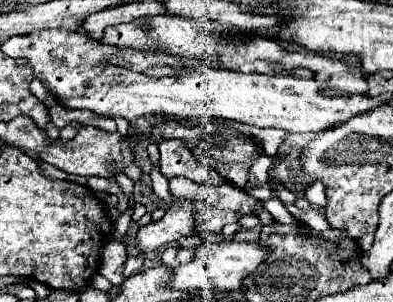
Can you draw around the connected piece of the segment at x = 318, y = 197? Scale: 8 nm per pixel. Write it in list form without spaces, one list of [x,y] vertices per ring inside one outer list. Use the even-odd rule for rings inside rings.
[[[318,180],[312,182],[312,186],[306,188],[304,196],[306,196],[306,200],[308,200],[310,204],[314,204],[314,206],[318,206],[318,208],[324,208],[326,202],[328,202],[328,198],[326,198],[326,186],[324,186],[322,182],[318,182]]]

